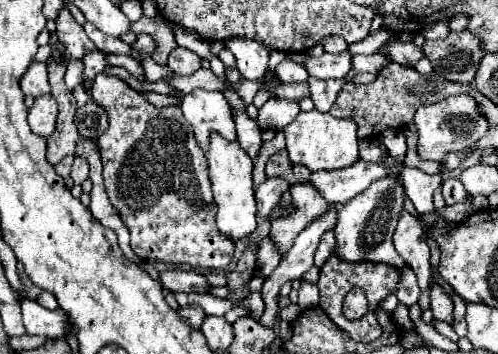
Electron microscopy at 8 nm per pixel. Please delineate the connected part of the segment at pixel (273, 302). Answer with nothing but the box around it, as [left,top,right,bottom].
[260,205,338,328]

